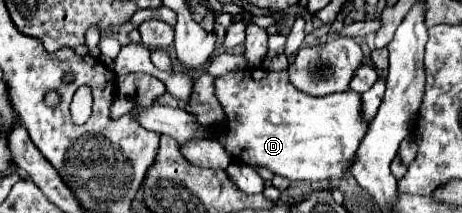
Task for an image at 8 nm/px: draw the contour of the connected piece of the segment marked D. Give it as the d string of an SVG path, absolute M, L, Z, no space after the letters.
M262 67L256 69L238 69L228 71L214 79L214 93L222 105L226 119L220 125L208 127L208 137L218 141L226 153L232 155L234 161L266 167L276 175L282 175L290 181L324 181L324 179L340 179L348 171L348 163L356 153L360 139L366 135L368 125L364 125L364 117L360 117L360 95L356 91L342 91L324 97L312 97L300 93L288 79L288 69L284 71L266 71Z

